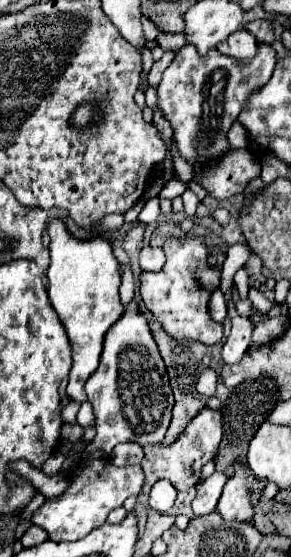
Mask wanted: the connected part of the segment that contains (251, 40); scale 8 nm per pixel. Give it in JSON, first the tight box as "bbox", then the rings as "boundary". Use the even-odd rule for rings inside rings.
{"bbox":[217,32,257,60],"boundary":[[[235,32],[235,34],[231,34],[231,38],[219,42],[217,50],[221,54],[227,54],[227,56],[233,56],[239,60],[247,60],[247,58],[255,56],[257,40],[251,32]]]}

